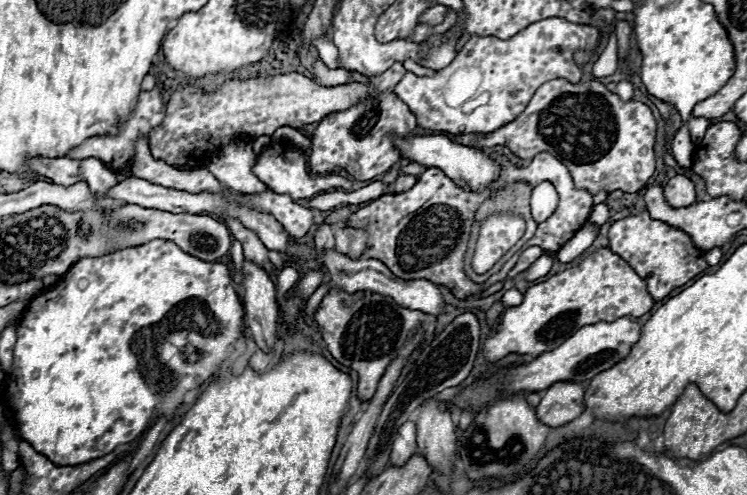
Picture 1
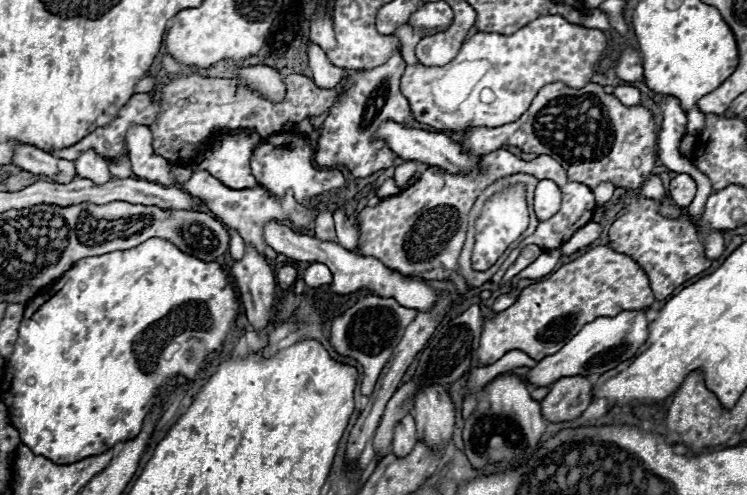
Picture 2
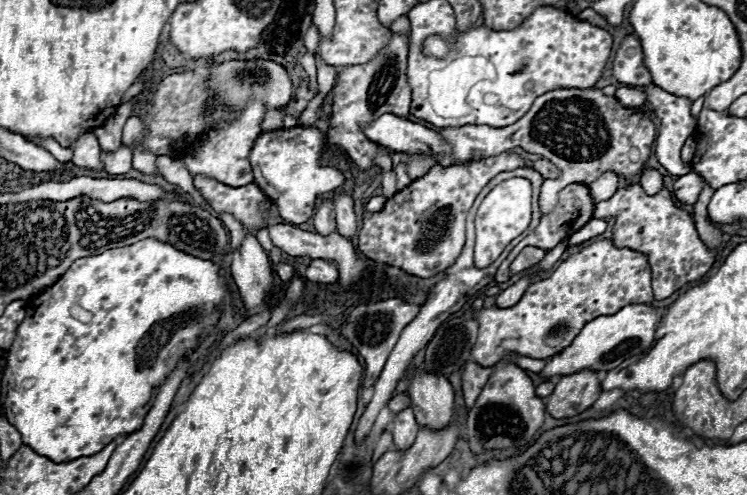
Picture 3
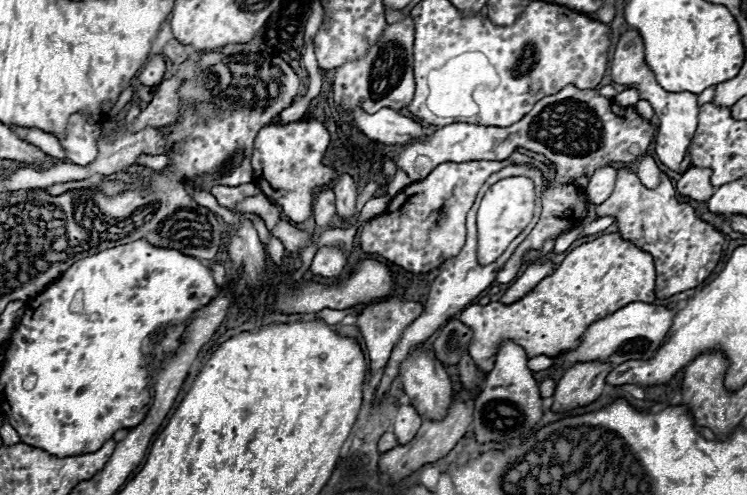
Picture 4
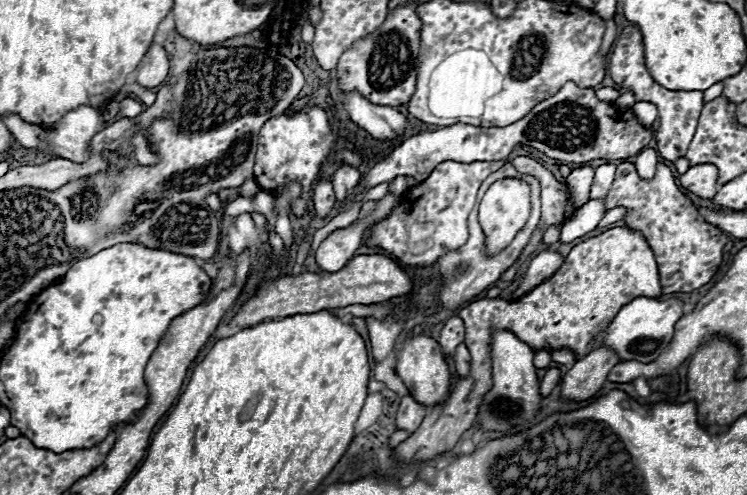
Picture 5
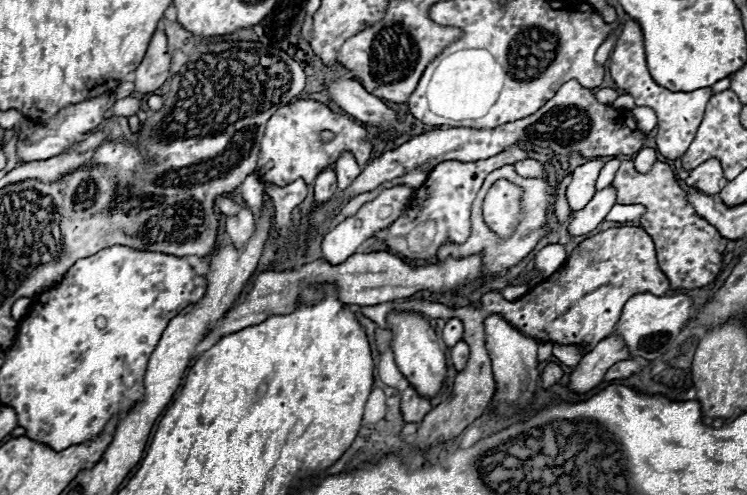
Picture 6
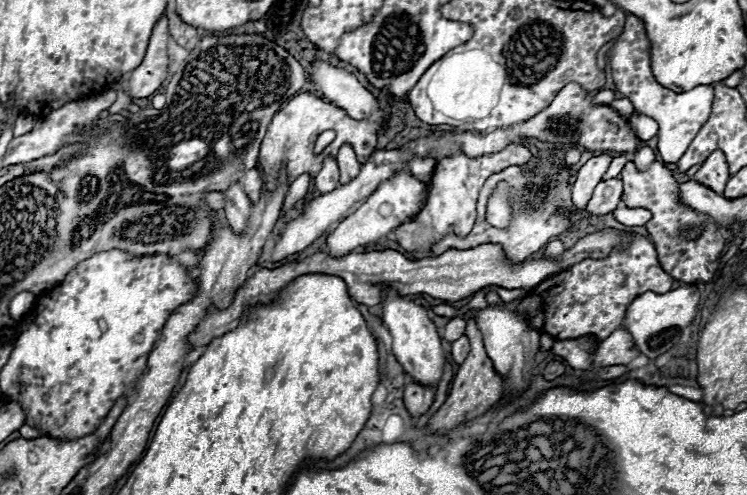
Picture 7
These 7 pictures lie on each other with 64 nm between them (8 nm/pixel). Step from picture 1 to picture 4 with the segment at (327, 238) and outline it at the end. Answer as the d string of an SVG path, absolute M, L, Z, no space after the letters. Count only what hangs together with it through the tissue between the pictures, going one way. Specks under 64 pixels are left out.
M322 188L316 194L316 200L314 200L314 218L316 218L316 224L320 228L326 228L328 224L332 224L334 214L336 214L334 192L332 192L332 188Z

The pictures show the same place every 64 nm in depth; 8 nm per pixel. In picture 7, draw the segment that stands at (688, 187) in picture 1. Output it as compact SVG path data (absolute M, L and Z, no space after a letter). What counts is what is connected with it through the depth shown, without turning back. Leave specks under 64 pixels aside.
M722 150L712 152L706 158L704 166L694 176L694 180L698 180L700 184L706 184L714 192L724 192L728 178L730 178L730 170L728 170L728 162Z

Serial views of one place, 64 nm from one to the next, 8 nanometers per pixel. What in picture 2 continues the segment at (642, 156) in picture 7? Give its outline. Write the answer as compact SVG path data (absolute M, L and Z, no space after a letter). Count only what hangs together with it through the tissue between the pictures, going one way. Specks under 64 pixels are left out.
M650 174L646 178L646 182L640 186L640 192L646 196L646 198L654 198L654 200L662 200L666 196L666 190L662 186L662 180L660 176L656 174Z

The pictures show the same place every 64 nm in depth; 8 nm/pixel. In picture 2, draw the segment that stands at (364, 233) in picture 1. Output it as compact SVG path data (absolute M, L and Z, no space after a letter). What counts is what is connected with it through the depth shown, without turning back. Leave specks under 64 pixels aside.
M340 208L334 212L334 220L336 220L336 238L338 238L338 242L344 248L350 248L350 250L356 252L358 238L360 238L356 226L350 222L350 218L346 216L346 212L340 210Z

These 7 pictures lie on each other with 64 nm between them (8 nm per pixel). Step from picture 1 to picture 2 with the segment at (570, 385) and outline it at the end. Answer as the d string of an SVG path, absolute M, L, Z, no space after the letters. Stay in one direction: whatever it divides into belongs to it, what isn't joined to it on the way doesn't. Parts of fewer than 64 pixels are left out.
M568 376L552 384L550 394L540 402L542 416L550 422L578 418L592 404L592 380L588 376Z

